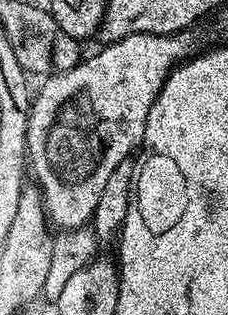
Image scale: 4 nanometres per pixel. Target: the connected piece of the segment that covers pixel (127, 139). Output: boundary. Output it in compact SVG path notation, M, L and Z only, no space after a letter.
M192 32L136 33L127 39L102 44L94 57L86 56L71 71L46 76L41 90L34 92L29 106L29 122L25 136L27 169L45 200L50 226L72 231L88 226L93 212L110 178L111 171L140 146L145 137L145 115L159 95L172 69L194 56Z

